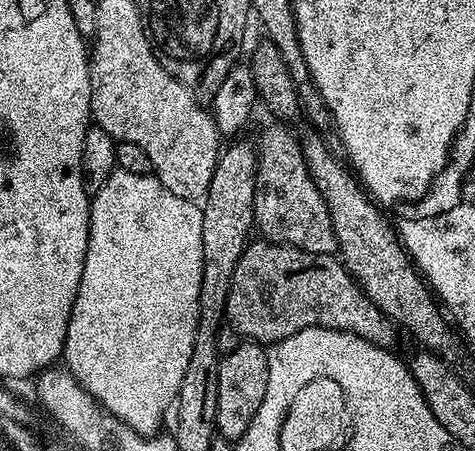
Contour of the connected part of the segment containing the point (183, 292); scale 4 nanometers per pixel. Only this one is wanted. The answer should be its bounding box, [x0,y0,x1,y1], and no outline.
[62,167,204,435]

